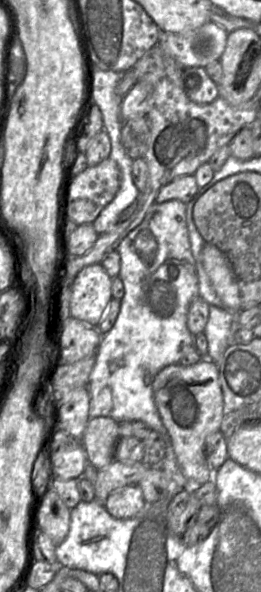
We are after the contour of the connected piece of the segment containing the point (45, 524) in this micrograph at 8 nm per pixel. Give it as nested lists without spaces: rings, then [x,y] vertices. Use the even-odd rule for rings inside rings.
[[[52,487],[43,495],[38,521],[40,531],[47,534],[56,545],[60,545],[69,533],[71,509]]]

